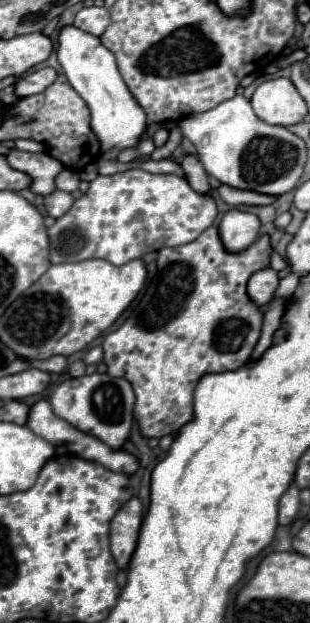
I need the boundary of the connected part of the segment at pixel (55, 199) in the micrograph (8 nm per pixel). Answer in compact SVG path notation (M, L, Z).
M56 189L54 193L44 197L44 207L46 207L50 217L58 219L58 217L62 217L72 207L72 201L74 201L74 197L70 193L64 193L64 191Z

